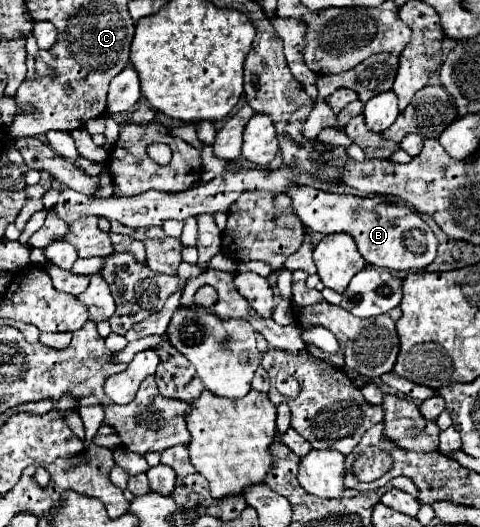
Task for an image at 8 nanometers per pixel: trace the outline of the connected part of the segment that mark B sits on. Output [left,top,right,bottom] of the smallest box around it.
[285,186,437,270]

